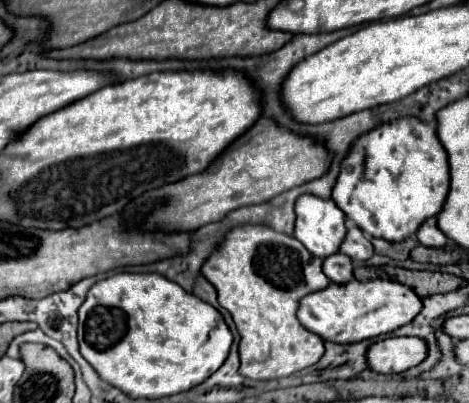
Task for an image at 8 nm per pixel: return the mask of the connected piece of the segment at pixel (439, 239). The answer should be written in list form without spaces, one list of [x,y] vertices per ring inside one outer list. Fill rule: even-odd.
[[[429,217],[423,221],[423,225],[417,229],[417,239],[421,245],[427,245],[427,247],[443,247],[447,243],[447,237],[439,231],[435,217]]]

